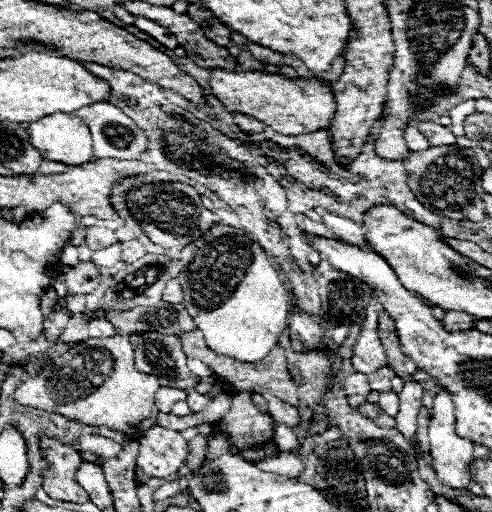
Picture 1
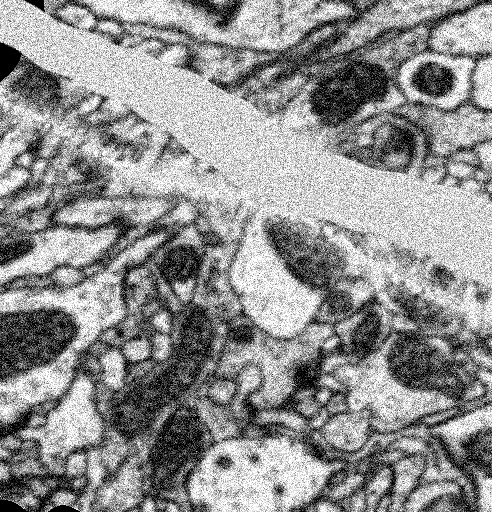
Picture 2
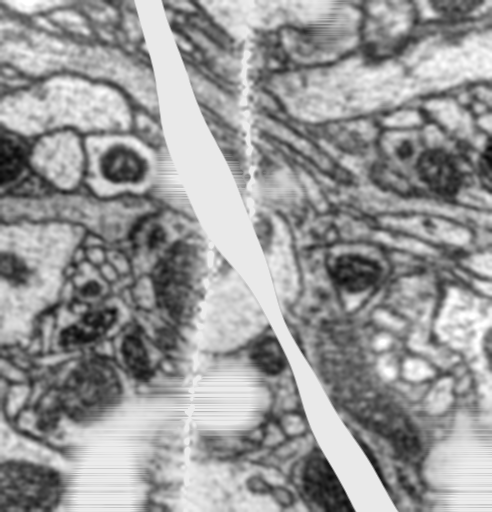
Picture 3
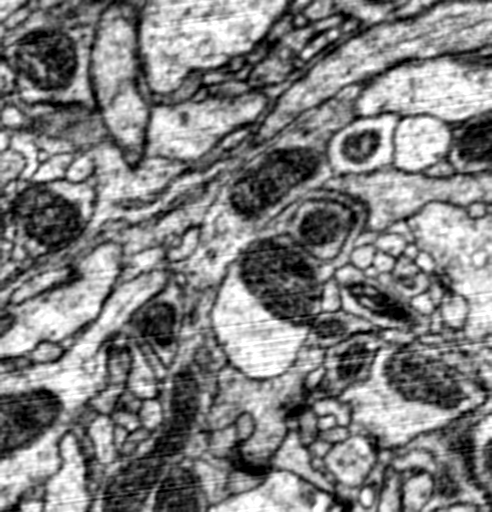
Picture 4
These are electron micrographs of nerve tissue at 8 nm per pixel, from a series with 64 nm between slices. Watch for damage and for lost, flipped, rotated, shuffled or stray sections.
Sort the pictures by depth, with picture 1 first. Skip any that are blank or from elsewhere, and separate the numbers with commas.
1, 4, 2, 3

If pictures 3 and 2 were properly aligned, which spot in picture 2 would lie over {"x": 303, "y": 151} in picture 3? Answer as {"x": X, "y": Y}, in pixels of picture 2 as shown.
{"x": 283, "y": 80}

